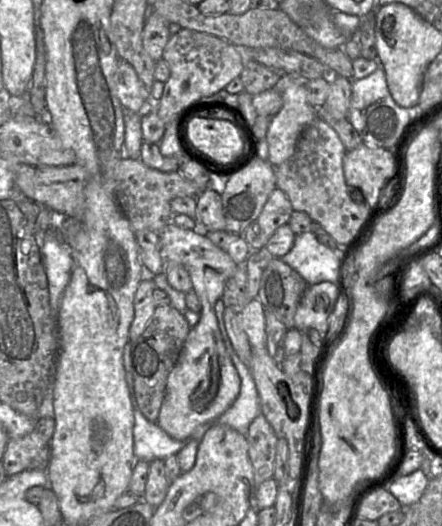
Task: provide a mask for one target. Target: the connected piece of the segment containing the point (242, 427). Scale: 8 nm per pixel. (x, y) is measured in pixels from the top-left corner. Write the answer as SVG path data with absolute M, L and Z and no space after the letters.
M222 331L227 352L241 380L240 392L234 403L217 418L217 424L229 426L247 437L251 422L260 414L260 402L252 372L238 357L226 331Z

